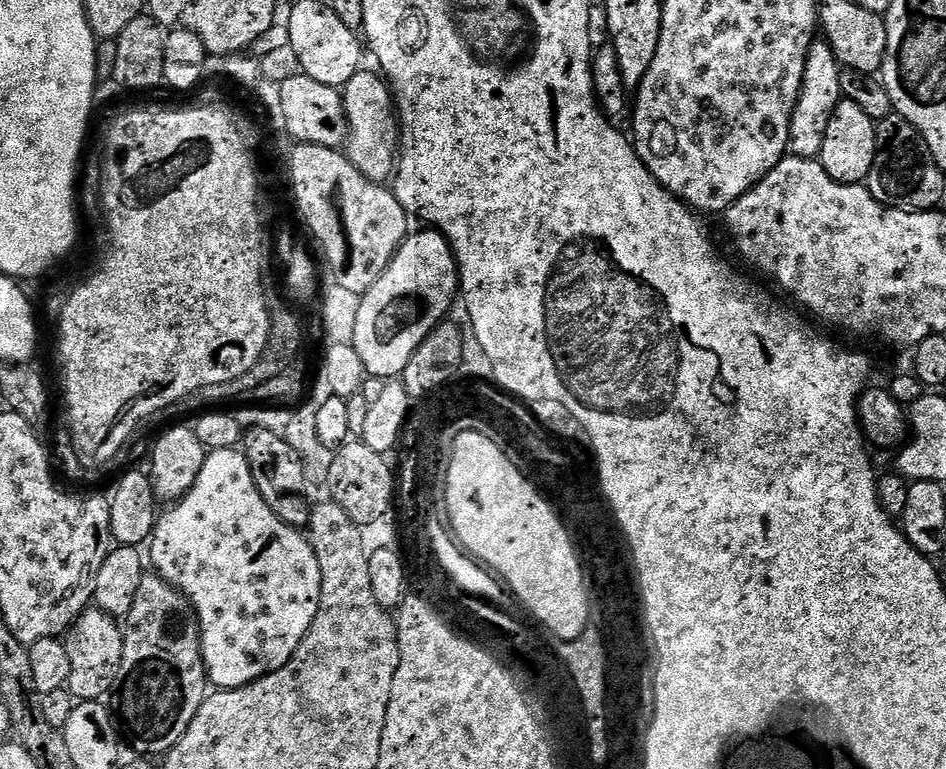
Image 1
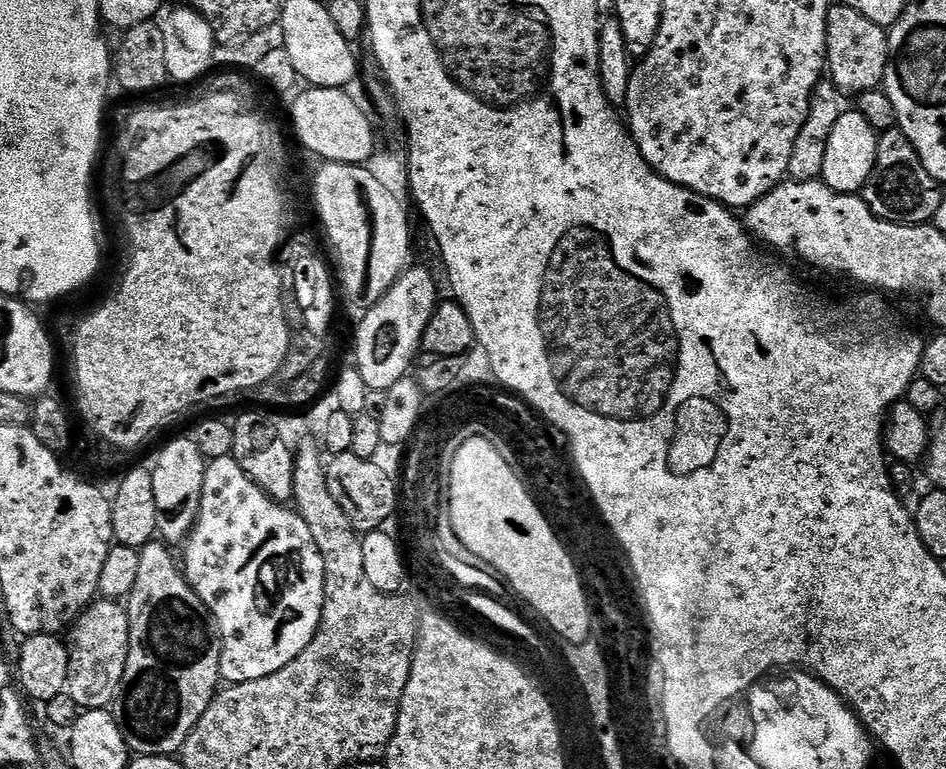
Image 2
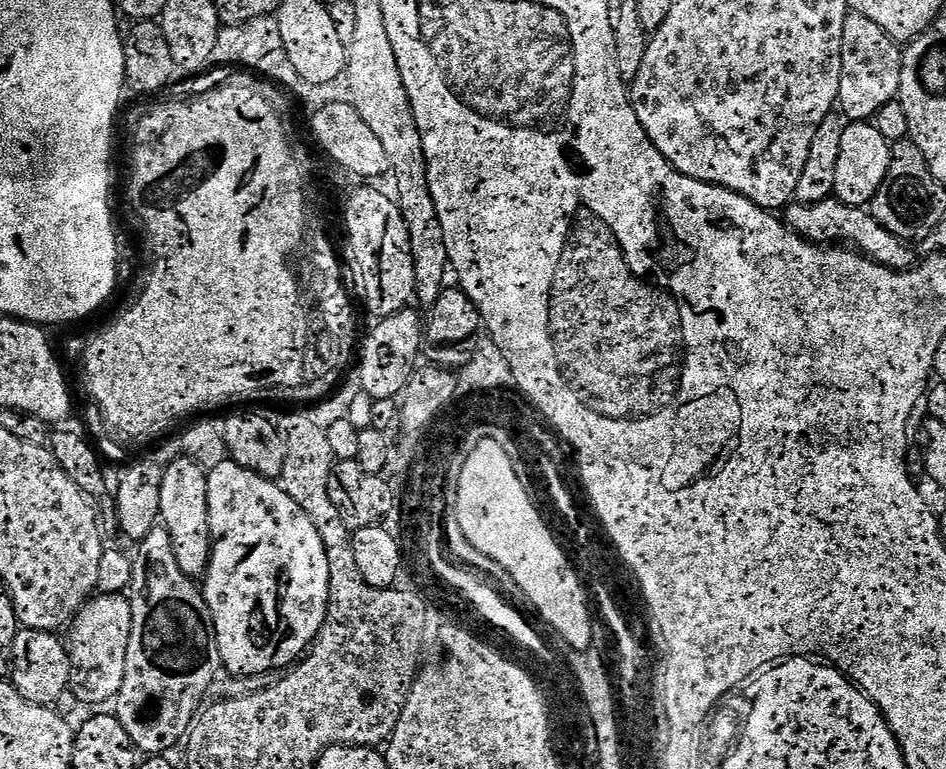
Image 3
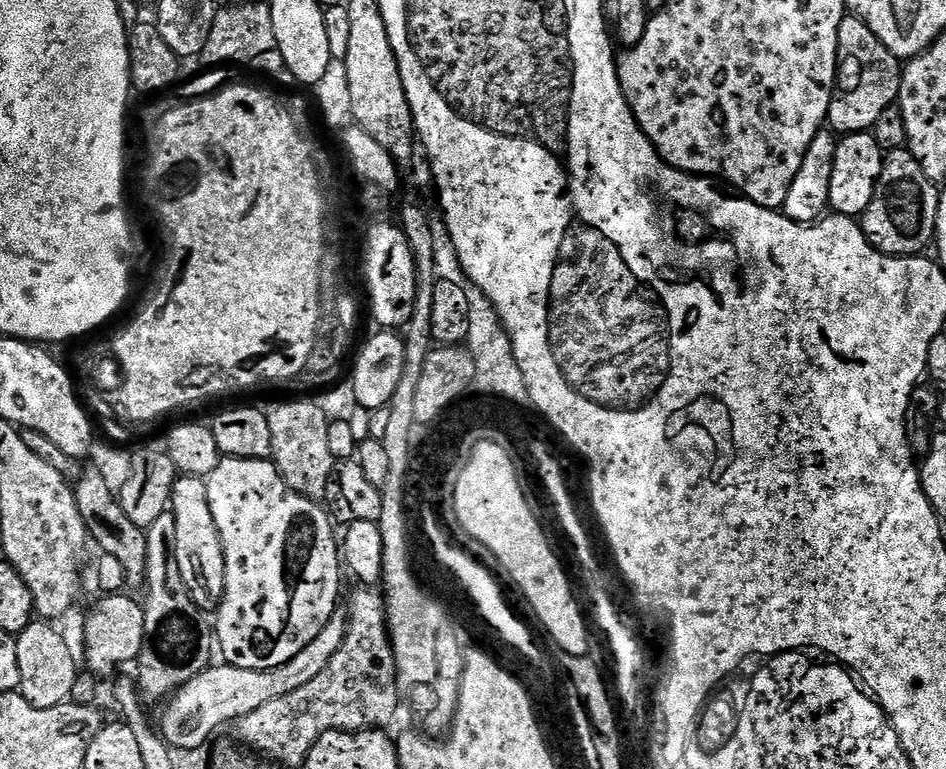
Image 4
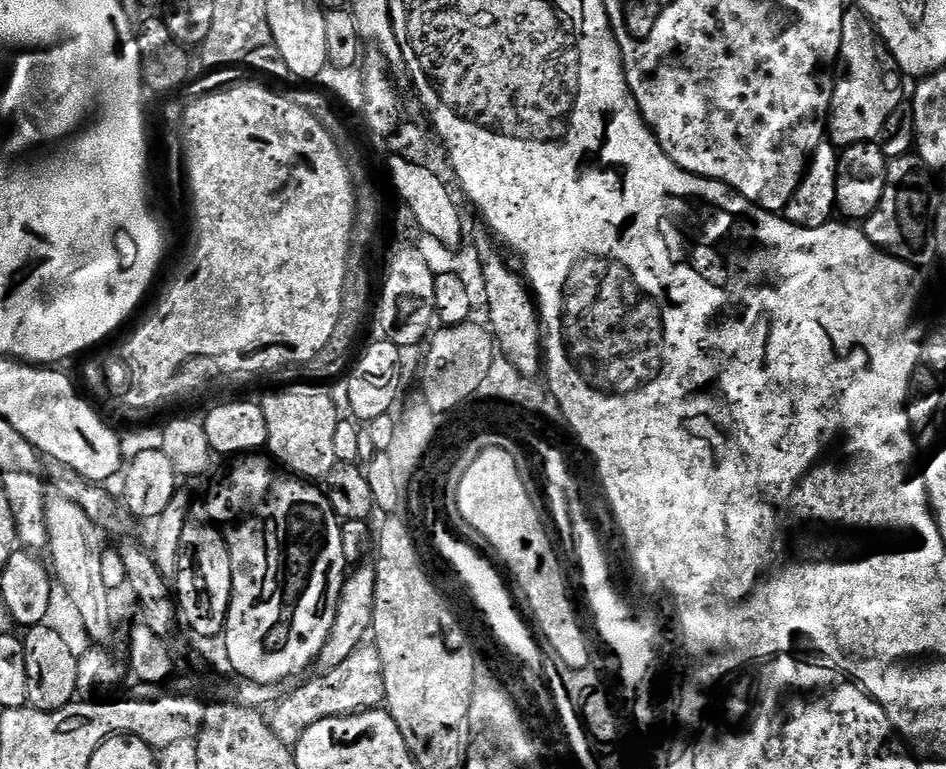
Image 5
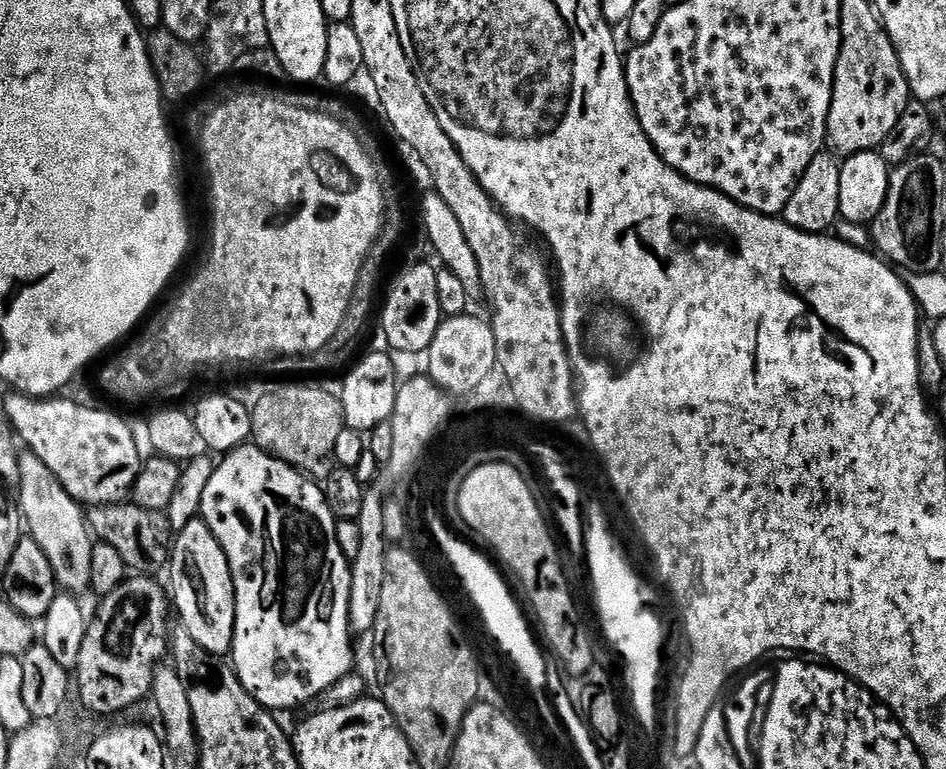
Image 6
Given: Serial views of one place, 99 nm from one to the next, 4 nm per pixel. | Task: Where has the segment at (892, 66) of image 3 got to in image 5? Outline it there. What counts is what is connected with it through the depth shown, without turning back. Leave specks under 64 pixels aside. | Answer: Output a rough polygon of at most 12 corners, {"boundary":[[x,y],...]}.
{"boundary":[[861,8],[844,13],[827,139],[879,141],[906,80]]}

